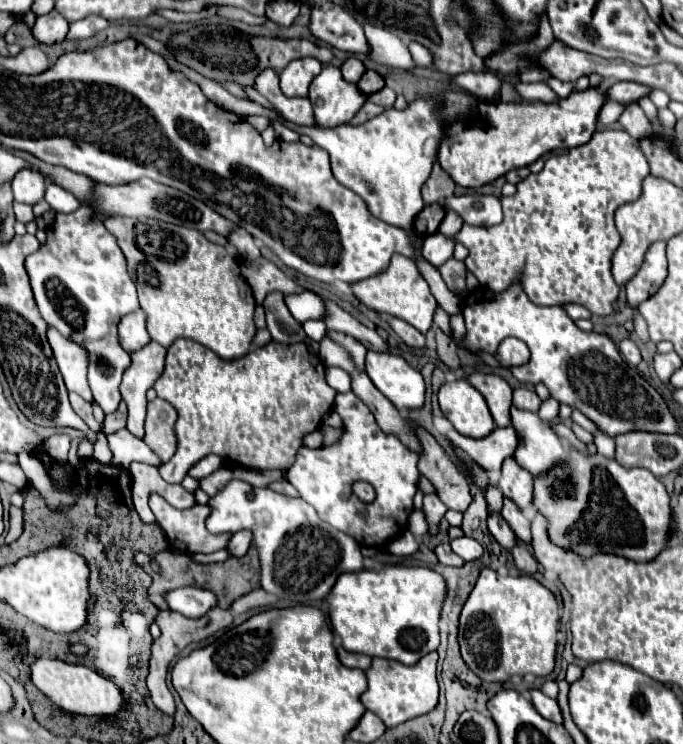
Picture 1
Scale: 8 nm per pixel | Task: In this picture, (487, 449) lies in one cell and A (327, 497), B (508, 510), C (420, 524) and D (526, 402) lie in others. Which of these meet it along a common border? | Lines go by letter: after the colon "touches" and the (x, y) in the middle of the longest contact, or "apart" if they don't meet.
A: apart
B: apart
C: apart
D: apart

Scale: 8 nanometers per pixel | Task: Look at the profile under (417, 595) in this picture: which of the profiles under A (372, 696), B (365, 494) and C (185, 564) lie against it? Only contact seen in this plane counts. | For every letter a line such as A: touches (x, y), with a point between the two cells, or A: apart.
A: touches (402, 662)
B: apart
C: apart

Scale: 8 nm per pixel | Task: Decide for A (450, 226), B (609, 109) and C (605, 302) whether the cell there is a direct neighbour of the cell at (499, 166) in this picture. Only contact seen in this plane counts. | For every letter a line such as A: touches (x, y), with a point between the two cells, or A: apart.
A: apart
B: touches (598, 114)
C: touches (577, 145)

